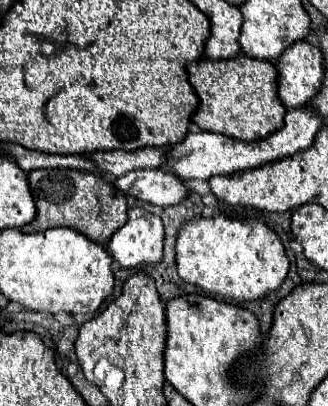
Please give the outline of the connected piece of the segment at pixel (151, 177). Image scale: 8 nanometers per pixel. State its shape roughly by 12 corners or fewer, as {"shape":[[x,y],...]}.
{"shape":[[163,169],[115,179],[123,195],[151,205],[175,205],[187,187]]}

